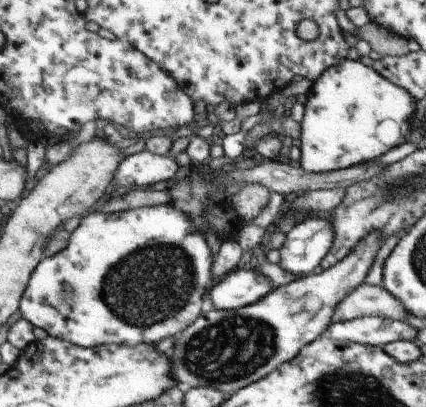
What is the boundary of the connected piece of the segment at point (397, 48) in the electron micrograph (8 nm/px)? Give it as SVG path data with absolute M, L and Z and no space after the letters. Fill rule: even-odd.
M372 24L357 29L358 37L354 38L348 35L347 42L354 48L357 40L362 39L369 43L370 50L376 52L383 58L385 55L405 56L409 53L408 40L395 35L388 29L382 30Z

